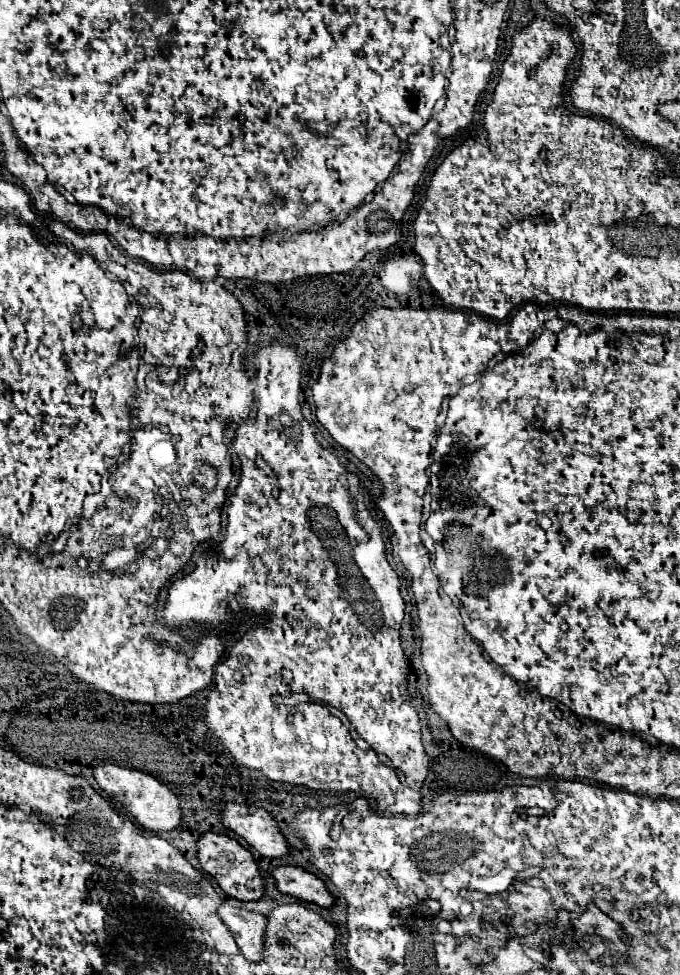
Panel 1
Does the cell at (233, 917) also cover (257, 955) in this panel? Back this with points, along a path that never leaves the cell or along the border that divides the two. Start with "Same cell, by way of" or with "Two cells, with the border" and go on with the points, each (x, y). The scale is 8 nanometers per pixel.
Same cell, by way of (247, 944)

